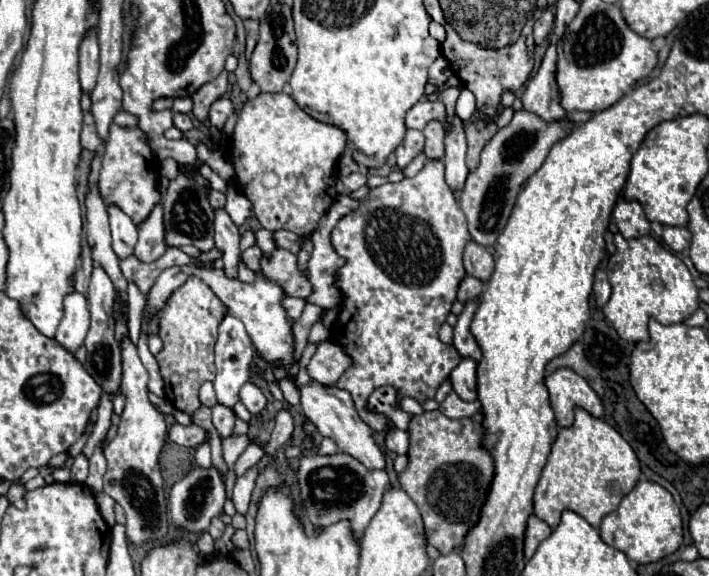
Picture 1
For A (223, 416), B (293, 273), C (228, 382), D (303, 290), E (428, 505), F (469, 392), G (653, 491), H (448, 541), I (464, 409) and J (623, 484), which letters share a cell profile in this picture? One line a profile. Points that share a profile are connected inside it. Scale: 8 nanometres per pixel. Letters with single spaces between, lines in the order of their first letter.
A
B D
C
E H
F
G
I
J

